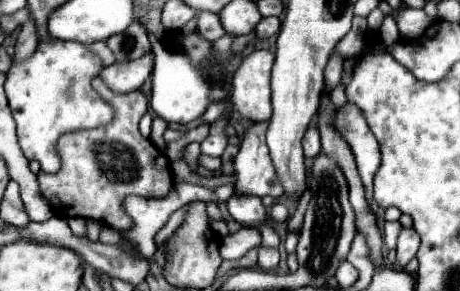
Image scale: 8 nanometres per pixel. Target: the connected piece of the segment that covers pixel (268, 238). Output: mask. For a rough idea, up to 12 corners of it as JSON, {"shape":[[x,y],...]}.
{"shape":[[270,221],[254,229],[262,235],[264,247],[278,247],[280,237]]}

